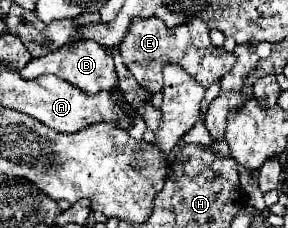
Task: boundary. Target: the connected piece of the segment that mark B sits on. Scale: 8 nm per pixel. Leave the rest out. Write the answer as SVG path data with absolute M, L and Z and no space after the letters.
M83 40L83 42L71 42L71 44L65 44L61 46L57 52L51 52L47 56L41 56L41 58L33 58L25 68L21 68L19 72L25 80L35 80L43 74L55 74L59 78L63 78L65 82L81 88L83 92L89 92L89 94L97 94L101 90L113 90L117 88L117 72L113 68L113 58L111 54L107 54L107 50L93 42L93 40Z

